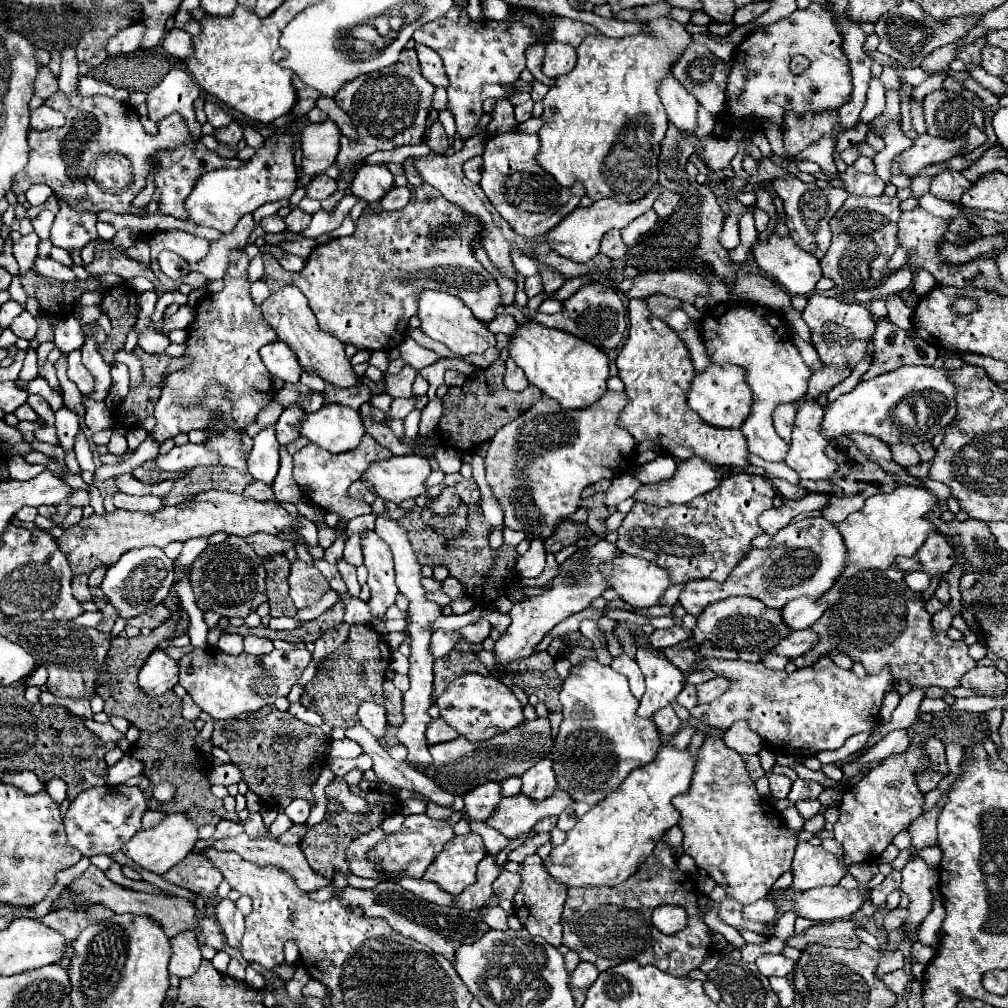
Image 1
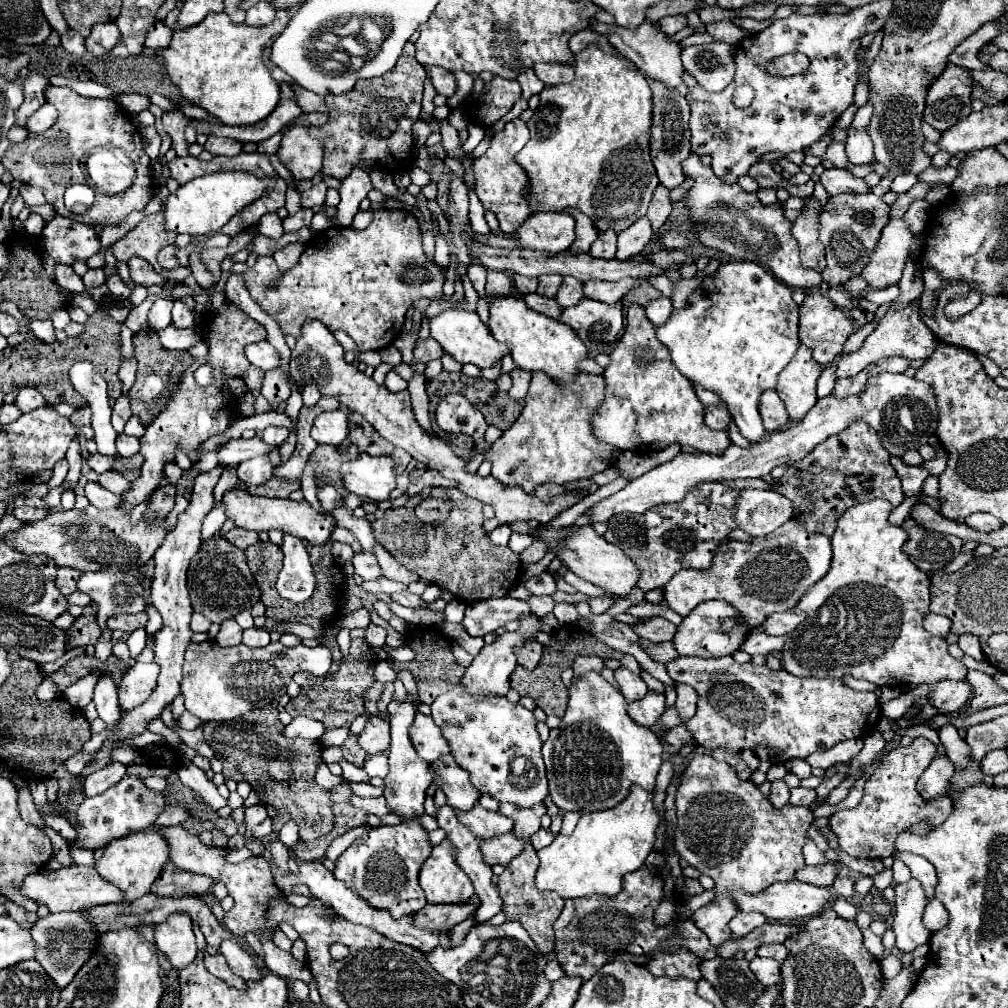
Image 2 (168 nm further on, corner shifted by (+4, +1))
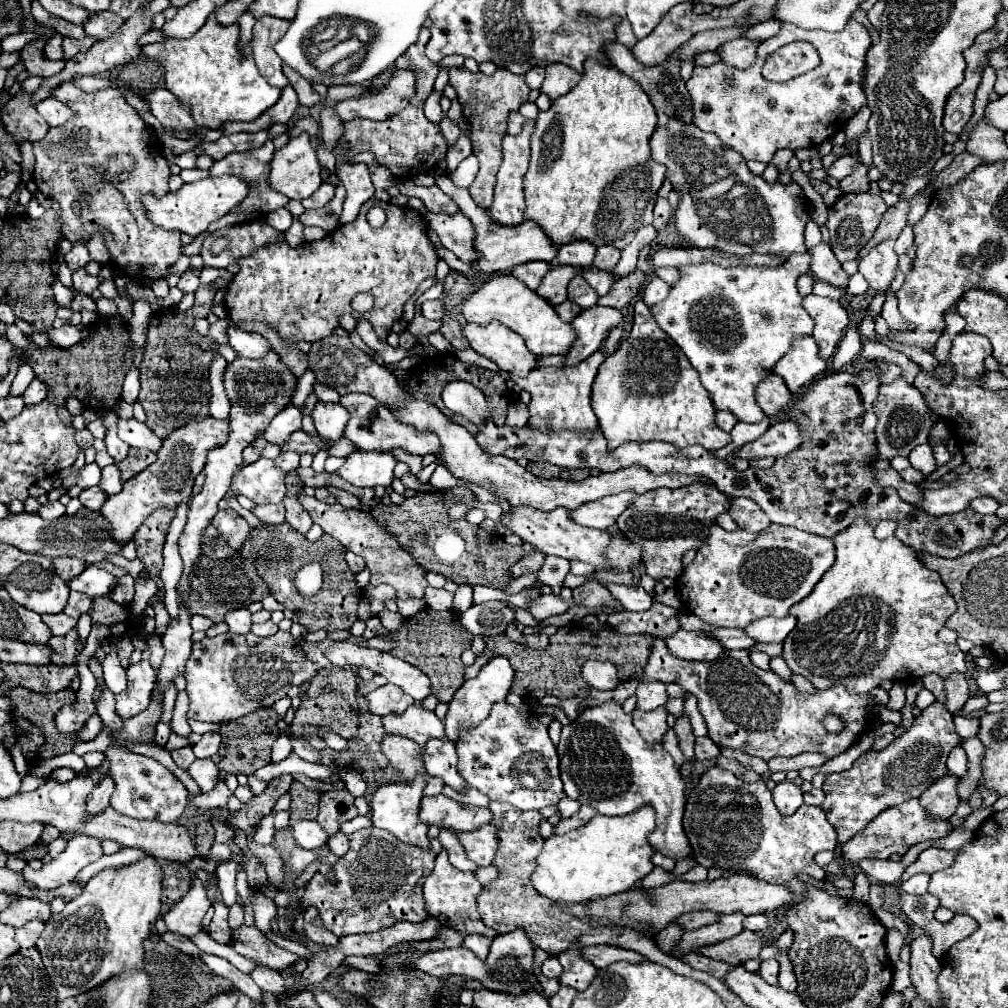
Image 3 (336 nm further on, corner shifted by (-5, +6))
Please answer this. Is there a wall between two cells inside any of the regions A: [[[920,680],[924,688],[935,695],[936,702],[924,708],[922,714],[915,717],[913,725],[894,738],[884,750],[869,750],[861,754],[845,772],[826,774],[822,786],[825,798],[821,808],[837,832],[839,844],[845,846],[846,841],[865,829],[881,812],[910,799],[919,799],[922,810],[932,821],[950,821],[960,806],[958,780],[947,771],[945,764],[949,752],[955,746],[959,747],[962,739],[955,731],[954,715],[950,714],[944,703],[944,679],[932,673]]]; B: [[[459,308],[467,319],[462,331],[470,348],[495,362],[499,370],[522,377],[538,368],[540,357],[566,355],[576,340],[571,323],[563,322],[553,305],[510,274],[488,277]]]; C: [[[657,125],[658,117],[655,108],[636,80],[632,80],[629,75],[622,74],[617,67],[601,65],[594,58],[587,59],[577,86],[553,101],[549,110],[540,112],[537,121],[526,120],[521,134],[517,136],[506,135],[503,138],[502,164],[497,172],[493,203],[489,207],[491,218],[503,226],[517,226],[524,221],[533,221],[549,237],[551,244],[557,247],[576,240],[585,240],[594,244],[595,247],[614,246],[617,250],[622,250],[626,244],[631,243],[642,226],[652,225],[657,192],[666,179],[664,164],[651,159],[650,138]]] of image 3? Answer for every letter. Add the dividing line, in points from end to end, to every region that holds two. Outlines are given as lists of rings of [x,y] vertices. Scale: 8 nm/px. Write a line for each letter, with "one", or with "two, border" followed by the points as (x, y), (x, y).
A: two, border (948, 773), (935, 781), (917, 798)
B: two, border (468, 323), (486, 325), (496, 320), (516, 333), (523, 340), (526, 347), (539, 357)
C: two, border (535, 121), (529, 139), (527, 169), (522, 176), (524, 205), (522, 216), (524, 220)

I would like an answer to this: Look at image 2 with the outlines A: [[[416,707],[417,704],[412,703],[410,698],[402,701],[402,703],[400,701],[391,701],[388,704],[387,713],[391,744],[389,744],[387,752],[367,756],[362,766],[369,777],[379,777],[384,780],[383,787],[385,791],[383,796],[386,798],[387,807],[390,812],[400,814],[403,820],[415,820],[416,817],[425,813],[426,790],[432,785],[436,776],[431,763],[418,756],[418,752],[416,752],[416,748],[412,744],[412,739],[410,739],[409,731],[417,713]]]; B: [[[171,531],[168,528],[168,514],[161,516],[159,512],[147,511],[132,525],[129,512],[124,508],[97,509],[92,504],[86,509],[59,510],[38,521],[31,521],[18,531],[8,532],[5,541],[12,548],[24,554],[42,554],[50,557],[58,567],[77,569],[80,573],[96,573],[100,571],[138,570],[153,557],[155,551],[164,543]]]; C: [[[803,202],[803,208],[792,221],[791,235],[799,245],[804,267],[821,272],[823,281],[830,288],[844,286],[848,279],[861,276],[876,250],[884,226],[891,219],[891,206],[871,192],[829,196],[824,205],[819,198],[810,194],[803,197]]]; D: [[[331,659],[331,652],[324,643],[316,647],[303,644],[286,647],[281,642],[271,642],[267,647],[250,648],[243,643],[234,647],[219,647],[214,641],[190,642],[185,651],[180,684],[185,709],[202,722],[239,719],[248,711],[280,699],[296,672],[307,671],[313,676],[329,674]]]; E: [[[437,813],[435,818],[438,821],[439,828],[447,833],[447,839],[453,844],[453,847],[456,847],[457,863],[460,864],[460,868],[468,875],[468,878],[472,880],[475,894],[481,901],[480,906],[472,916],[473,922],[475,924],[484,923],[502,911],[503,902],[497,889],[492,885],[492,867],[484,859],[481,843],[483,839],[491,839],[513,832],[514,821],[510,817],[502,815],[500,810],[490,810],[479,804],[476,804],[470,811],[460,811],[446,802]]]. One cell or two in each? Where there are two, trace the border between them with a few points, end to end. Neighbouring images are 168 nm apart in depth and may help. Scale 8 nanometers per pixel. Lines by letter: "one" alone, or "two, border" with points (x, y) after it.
A: two, border (387, 751), (389, 771), (383, 779)
B: one
C: two, border (824, 205), (819, 215), (818, 230), (819, 241), (824, 247), (824, 267), (820, 271)
D: one
E: two, border (457, 810), (455, 814), (458, 819), (482, 839)

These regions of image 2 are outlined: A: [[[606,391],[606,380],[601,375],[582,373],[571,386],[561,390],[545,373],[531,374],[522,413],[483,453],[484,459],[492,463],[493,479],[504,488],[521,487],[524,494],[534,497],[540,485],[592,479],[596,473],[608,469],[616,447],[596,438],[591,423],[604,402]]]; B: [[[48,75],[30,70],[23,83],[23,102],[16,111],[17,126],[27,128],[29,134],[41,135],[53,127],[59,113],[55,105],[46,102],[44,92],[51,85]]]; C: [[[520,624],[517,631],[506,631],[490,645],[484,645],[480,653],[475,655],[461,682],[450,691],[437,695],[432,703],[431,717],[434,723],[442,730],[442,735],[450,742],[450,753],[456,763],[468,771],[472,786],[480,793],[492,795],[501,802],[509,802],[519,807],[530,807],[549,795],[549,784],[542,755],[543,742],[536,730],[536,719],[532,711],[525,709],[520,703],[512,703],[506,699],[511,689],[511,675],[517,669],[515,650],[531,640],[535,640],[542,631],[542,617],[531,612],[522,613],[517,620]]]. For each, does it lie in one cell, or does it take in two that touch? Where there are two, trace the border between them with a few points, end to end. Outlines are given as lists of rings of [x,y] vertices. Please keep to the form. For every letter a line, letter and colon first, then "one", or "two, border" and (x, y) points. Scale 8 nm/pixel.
A: one
B: two, border (46, 102), (27, 117), (25, 126)
C: two, border (461, 682), (479, 697), (493, 694), (502, 694), (504, 696)

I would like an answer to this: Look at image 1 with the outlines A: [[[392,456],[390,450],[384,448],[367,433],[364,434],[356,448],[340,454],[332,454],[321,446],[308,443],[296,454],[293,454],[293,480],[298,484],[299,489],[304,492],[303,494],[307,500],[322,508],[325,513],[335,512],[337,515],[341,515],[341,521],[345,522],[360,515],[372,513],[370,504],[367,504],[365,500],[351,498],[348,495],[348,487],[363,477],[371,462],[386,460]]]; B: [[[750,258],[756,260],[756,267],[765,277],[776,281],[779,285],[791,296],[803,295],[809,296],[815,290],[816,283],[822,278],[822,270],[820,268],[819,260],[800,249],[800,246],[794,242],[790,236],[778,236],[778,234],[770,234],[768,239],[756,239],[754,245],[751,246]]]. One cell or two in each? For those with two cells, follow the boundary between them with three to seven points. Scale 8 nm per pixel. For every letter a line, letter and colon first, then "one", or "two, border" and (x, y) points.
A: one
B: one

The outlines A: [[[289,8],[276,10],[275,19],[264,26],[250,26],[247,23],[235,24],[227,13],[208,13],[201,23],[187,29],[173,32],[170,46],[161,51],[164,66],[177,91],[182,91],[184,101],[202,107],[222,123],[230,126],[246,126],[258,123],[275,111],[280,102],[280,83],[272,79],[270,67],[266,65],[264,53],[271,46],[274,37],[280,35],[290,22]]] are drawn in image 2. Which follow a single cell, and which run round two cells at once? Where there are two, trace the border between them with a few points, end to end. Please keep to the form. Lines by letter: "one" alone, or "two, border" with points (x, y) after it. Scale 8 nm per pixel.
A: one

